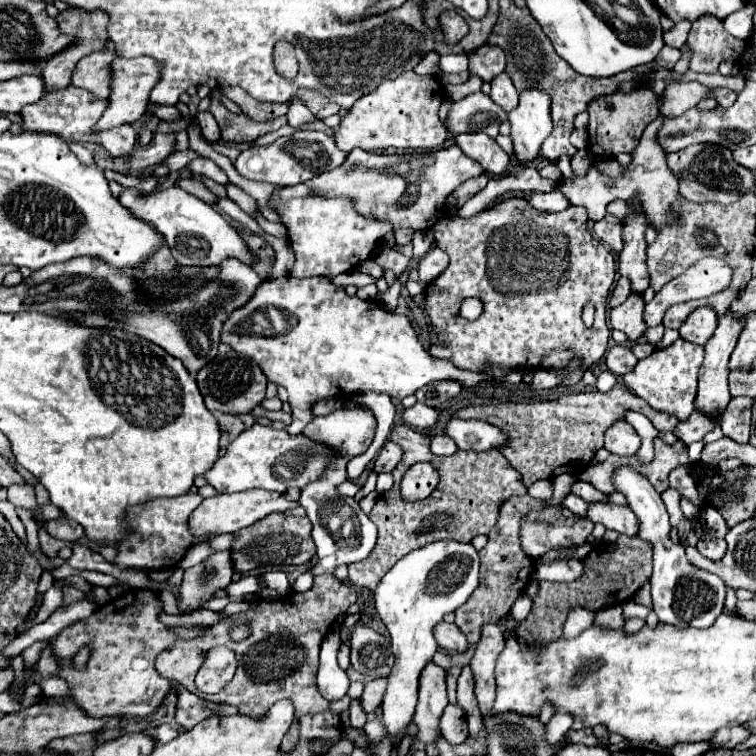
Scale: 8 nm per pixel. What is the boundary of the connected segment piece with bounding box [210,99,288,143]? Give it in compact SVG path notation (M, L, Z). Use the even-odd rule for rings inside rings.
M212 101L210 105L210 113L216 117L218 125L220 125L220 135L222 141L226 143L248 143L254 141L270 131L276 131L280 127L284 127L288 123L286 117L276 117L272 121L266 123L258 123L254 119L250 119L244 113L232 113L228 111L220 101Z

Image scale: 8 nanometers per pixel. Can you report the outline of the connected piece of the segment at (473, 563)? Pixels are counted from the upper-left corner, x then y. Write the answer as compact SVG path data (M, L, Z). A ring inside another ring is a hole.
M434 541L410 555L404 555L374 589L376 615L384 621L396 663L388 677L388 689L382 701L382 721L396 745L406 727L412 723L414 707L418 701L418 677L422 667L438 651L438 641L434 627L442 621L446 613L462 607L470 595L478 589L480 579L480 559L472 543L460 541Z

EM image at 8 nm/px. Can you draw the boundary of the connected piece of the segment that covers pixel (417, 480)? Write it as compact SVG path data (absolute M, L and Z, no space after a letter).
M429 462L414 464L402 477L400 495L406 501L426 499L438 485L438 473Z

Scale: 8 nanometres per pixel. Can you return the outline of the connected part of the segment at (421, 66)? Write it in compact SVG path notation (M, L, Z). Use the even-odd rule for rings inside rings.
M432 51L414 68L414 72L419 75L436 75L440 72L439 60L440 56ZM433 70L436 74L432 74Z

